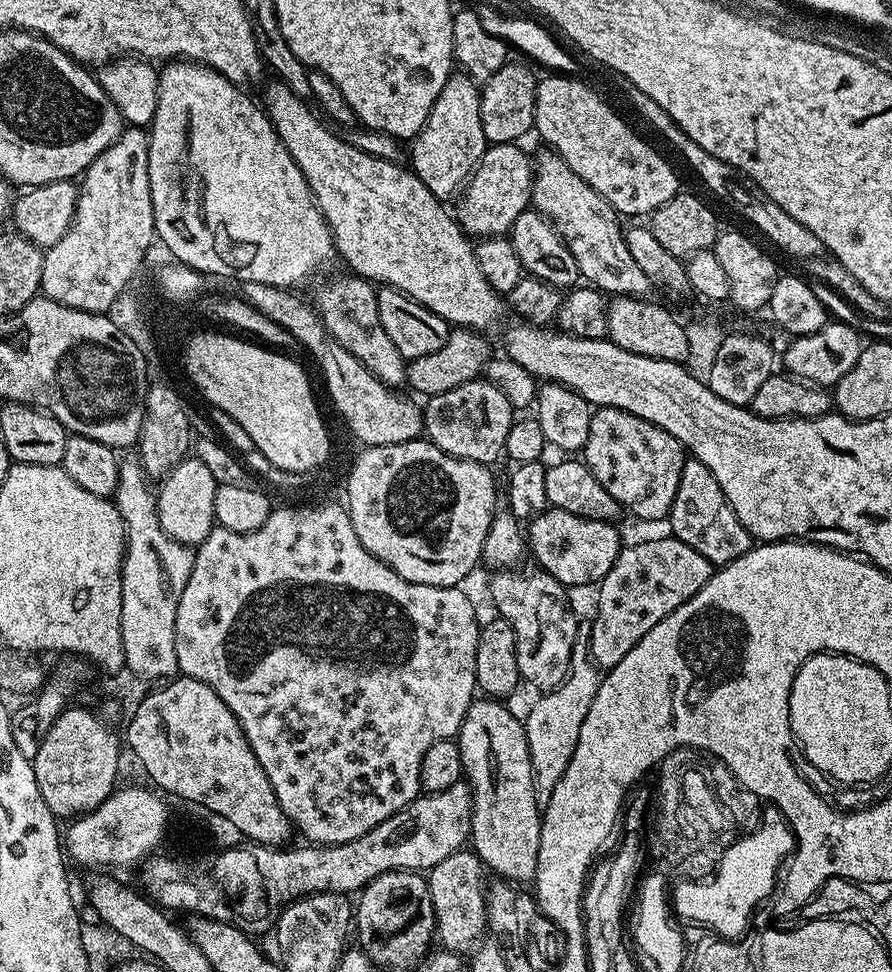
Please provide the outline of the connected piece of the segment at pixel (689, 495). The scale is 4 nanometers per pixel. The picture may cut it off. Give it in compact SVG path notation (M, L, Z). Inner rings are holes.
M694 458L685 459L682 466L682 478L678 482L678 494L674 494L674 502L670 513L672 520L671 535L675 539L686 542L702 558L706 558L714 566L723 566L742 558L754 547L751 534L738 522L734 510L728 505L726 494L722 494L722 486L718 486L718 478L702 466Z

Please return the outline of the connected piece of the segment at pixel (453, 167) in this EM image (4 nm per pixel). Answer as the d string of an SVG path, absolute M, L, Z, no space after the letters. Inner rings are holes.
M454 72L435 99L423 130L411 141L412 170L432 194L445 202L463 189L488 147L482 128L481 95L474 80L464 73Z

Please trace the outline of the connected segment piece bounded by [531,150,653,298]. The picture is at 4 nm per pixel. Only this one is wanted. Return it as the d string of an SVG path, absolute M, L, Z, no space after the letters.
M543 150L534 156L534 179L532 181L532 203L535 211L541 212L558 230L566 242L574 262L578 262L581 277L591 287L599 288L609 297L647 297L653 291L650 278L642 274L638 262L630 254L624 241L625 229L620 228L621 217L612 209L610 202L598 194L556 152Z

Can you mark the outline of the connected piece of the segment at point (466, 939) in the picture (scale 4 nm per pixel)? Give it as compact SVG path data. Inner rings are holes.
M461 850L450 854L450 858L438 862L427 873L429 893L432 895L436 915L438 944L441 949L453 954L475 953L485 943L488 932L488 907L486 906L486 869L480 857L472 850Z

